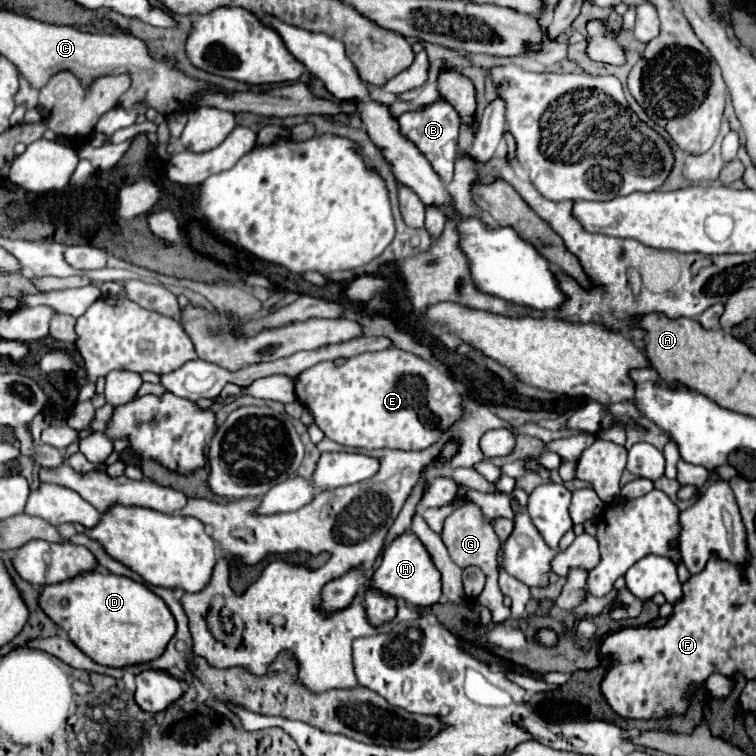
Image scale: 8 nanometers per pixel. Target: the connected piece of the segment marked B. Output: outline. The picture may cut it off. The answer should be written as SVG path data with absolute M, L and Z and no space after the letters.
M439 98L431 104L427 104L419 112L401 114L399 126L401 126L401 132L409 140L413 140L417 144L417 148L425 154L425 158L431 162L431 166L439 174L439 178L445 184L449 184L453 178L453 164L457 158L457 136L459 136L459 128L461 128L461 120L459 120L459 114L455 112L455 108L451 108L451 104L447 104L447 100Z

